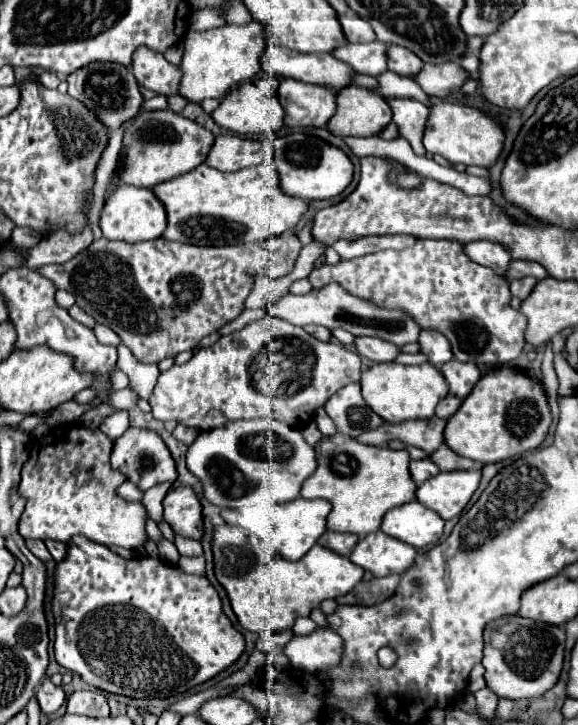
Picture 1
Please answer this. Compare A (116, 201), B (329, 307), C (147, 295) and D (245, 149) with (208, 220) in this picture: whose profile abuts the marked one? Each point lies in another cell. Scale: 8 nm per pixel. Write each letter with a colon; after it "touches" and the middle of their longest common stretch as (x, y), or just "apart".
A: touches (163, 207)
B: apart
C: touches (225, 244)
D: touches (221, 170)

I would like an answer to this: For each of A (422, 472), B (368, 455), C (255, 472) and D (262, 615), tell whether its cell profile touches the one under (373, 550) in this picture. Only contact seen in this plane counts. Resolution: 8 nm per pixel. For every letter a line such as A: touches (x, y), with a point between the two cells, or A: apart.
A: apart
B: touches (369, 532)
C: apart
D: touches (356, 564)

